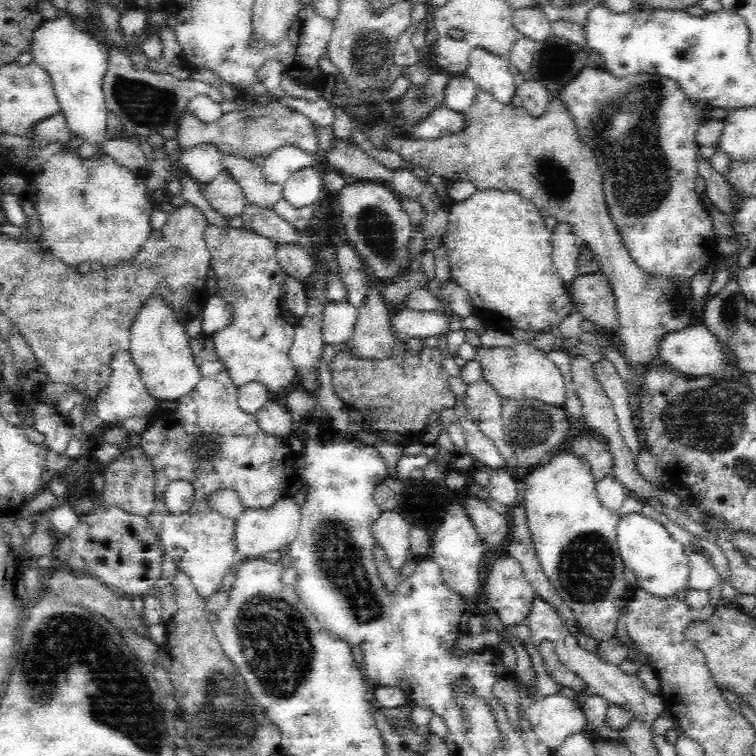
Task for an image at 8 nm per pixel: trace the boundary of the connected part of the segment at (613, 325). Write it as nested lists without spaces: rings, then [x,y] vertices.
[[[602,272],[574,278],[570,294],[574,306],[586,322],[594,322],[596,328],[604,328],[608,332],[618,332],[614,290]]]

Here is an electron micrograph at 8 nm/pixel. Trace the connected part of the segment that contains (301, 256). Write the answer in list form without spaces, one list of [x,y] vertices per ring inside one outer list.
[[[280,242],[274,244],[276,244],[276,258],[284,268],[284,272],[288,272],[294,280],[304,284],[304,280],[312,276],[316,268],[316,260],[298,244],[280,244]]]

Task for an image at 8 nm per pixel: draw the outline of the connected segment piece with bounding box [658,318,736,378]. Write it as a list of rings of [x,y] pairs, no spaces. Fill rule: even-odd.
[[[698,318],[696,324],[688,326],[688,330],[678,330],[676,334],[668,334],[664,342],[660,342],[660,356],[658,362],[664,364],[666,368],[680,372],[684,376],[716,376],[720,372],[732,372],[734,368],[734,358],[730,358],[724,352],[724,346],[718,344],[718,340],[706,330],[702,324],[702,318]]]

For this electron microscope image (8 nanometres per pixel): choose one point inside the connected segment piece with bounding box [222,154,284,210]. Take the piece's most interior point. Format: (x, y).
(258, 192)

